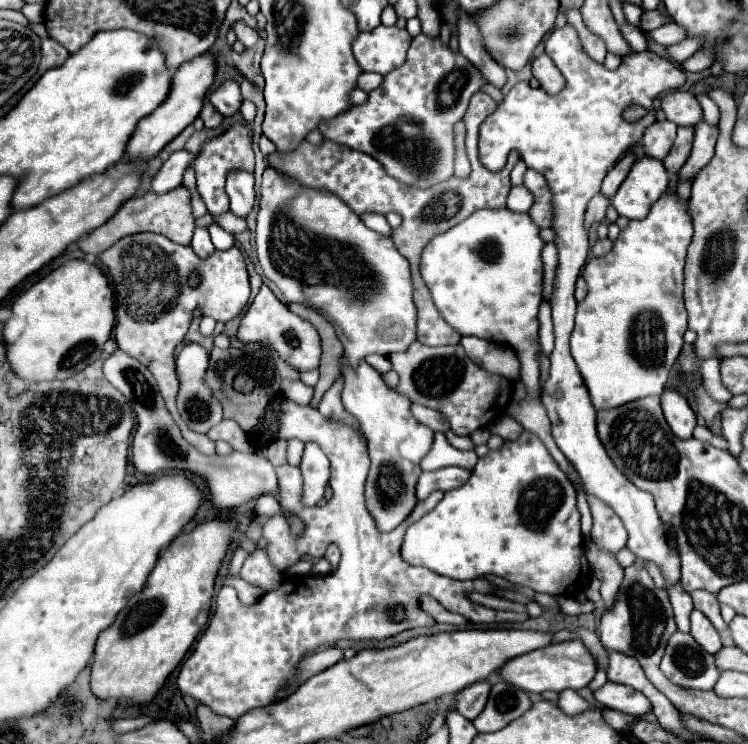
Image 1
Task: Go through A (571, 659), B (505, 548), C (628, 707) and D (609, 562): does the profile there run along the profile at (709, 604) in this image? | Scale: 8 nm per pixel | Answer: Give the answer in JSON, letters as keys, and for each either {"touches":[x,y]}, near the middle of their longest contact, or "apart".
{"A":"apart","B":"apart","C":"apart","D":"apart"}

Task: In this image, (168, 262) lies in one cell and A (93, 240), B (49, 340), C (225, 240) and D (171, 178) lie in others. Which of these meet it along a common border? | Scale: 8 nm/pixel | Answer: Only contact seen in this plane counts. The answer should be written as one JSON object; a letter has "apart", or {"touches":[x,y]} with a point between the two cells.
{"A":{"touches":[145,232]},"B":{"touches":[113,296]},"C":{"touches":[226,249]},"D":"apart"}

